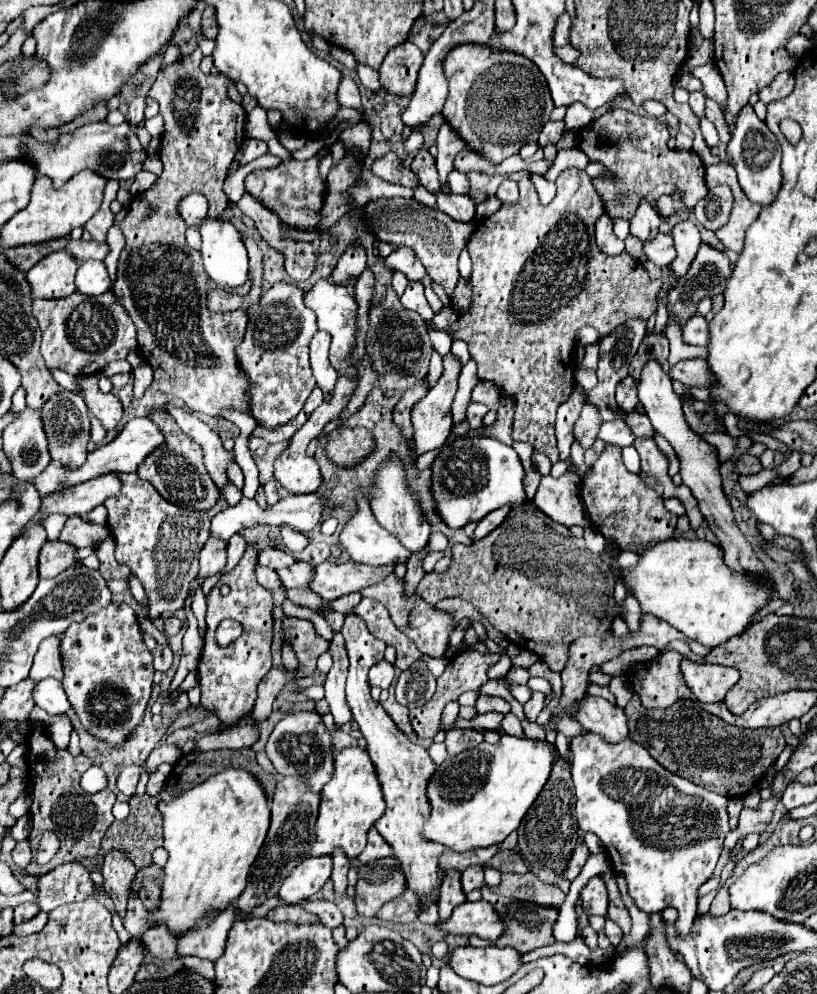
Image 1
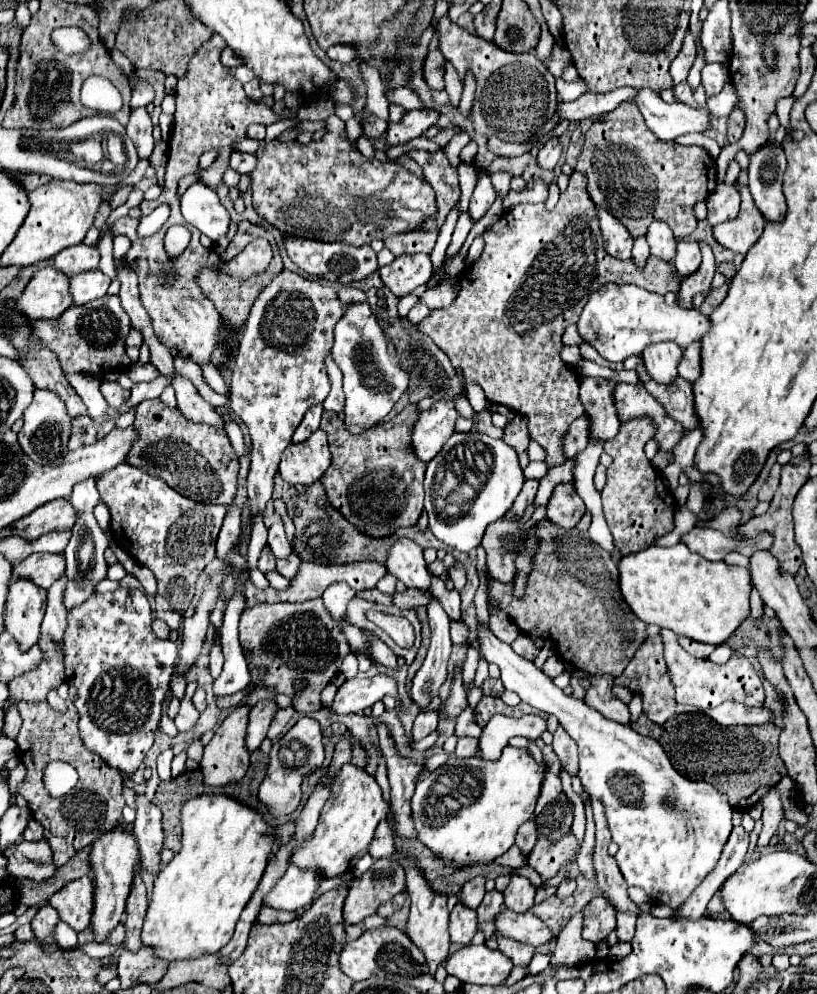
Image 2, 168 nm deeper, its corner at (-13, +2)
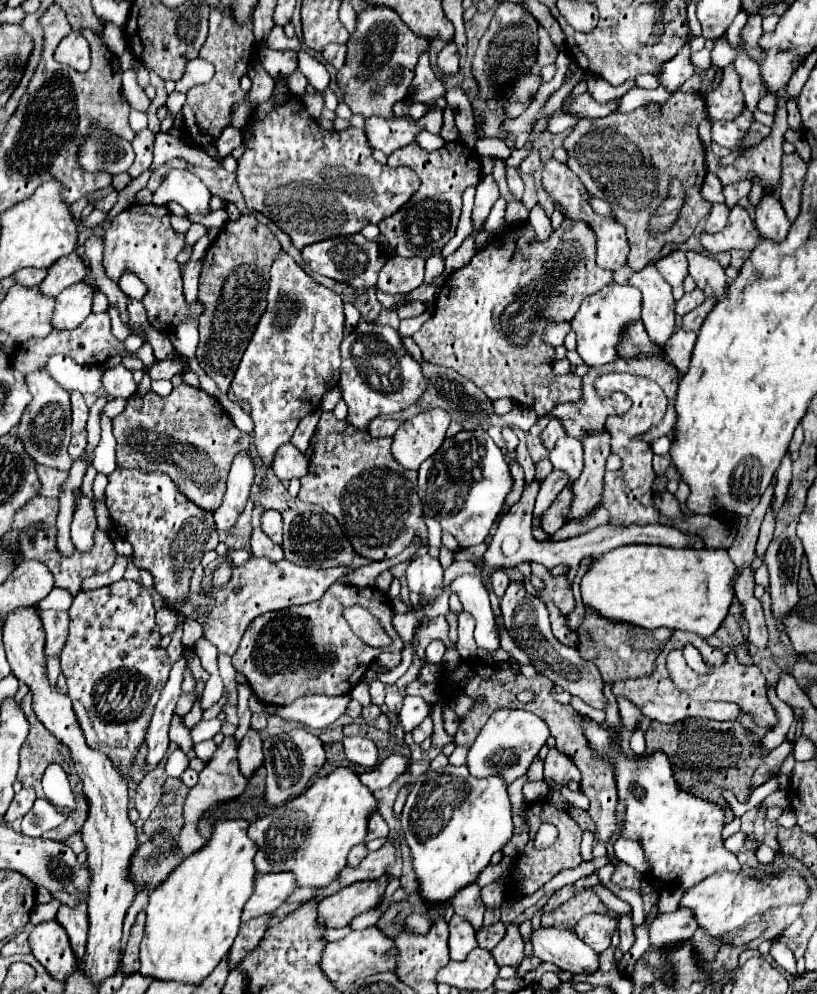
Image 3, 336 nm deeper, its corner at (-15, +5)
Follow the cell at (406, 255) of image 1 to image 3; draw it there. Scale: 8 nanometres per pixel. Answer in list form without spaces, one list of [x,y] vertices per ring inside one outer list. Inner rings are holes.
[[[391,257],[379,271],[379,281],[377,289],[389,295],[397,293],[409,293],[417,289],[423,283],[423,273],[425,273],[425,261],[419,257]]]

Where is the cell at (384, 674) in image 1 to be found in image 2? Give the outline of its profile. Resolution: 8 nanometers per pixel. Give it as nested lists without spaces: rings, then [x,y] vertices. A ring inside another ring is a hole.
[[[379,672],[371,678],[357,678],[359,688],[347,688],[355,686],[349,680],[337,690],[331,708],[339,714],[353,714],[353,712],[363,712],[365,708],[371,708],[375,702],[383,700],[383,696],[391,694],[397,696],[397,680],[391,674]]]

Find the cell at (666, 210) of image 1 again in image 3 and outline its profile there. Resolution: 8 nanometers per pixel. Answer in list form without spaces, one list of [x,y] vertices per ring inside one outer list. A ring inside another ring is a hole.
[[[709,173],[707,177],[705,177],[705,183],[701,185],[701,195],[707,199],[707,201],[711,201],[711,203],[723,203],[725,201],[725,197],[723,197],[723,187],[719,185],[719,179],[713,175],[713,173]]]

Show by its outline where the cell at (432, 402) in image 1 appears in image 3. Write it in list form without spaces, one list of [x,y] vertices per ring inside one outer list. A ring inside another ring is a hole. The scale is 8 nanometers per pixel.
[[[431,409],[407,419],[393,435],[391,455],[405,467],[417,471],[419,465],[431,457],[445,439],[451,417],[443,409]]]

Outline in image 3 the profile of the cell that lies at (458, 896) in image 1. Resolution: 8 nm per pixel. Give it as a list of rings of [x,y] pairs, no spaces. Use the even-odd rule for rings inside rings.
[[[453,917],[449,921],[451,959],[463,961],[469,955],[469,951],[473,951],[475,947],[477,947],[477,939],[475,939],[475,931],[471,929],[471,925],[467,925],[467,921],[463,921],[461,917]]]

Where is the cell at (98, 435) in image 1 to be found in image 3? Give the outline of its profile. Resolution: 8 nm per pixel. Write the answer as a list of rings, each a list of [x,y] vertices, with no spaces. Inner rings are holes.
[[[51,357],[45,365],[45,371],[55,377],[65,389],[79,391],[79,393],[97,393],[101,387],[101,371],[99,367],[89,365],[75,365],[71,357]]]

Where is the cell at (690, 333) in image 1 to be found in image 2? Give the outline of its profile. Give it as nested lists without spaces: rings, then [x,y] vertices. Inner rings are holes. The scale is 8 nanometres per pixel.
[[[603,284],[589,296],[581,318],[577,322],[579,334],[609,362],[623,362],[625,358],[643,352],[655,342],[677,342],[687,348],[691,342],[699,342],[709,330],[711,322],[699,310],[685,310],[677,304],[667,306],[663,296],[649,292],[633,284]]]

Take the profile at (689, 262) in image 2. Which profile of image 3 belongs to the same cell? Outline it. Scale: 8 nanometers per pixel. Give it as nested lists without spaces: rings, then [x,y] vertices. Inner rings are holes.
[[[693,251],[687,253],[687,259],[689,259],[689,275],[695,279],[697,287],[705,293],[705,297],[721,301],[727,295],[729,281],[717,259]]]

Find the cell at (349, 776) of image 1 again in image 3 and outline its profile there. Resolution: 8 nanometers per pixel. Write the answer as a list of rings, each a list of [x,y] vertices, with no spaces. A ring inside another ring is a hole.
[[[337,767],[331,775],[319,777],[309,789],[305,789],[299,797],[275,807],[269,815],[253,821],[249,825],[247,835],[257,843],[255,855],[255,869],[257,873],[275,873],[275,871],[289,871],[295,875],[299,887],[319,887],[333,881],[335,873],[343,869],[347,863],[349,849],[353,845],[363,843],[367,835],[367,817],[377,809],[377,801],[373,793],[359,781],[357,773],[347,767]]]

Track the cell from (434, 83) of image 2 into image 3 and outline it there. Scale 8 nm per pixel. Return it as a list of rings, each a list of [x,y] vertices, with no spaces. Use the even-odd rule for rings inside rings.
[[[449,43],[437,57],[437,65],[445,75],[453,75],[459,69],[459,51],[455,43]]]

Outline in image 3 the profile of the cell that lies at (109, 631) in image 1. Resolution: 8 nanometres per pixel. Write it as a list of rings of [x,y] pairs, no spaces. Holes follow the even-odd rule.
[[[121,579],[113,585],[79,591],[69,609],[71,625],[65,647],[61,651],[61,671],[67,677],[67,695],[73,701],[79,725],[85,733],[87,743],[109,755],[119,771],[131,767],[137,747],[143,745],[143,731],[159,701],[159,693],[169,677],[169,657],[159,647],[159,627],[155,623],[155,609],[149,591],[137,583]]]

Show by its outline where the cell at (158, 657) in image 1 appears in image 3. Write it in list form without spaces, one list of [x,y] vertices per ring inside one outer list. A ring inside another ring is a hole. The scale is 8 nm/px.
[[[163,607],[157,611],[157,625],[159,627],[161,637],[165,635],[171,635],[176,629],[178,623],[183,623],[185,620],[185,615],[177,615],[171,609]]]

